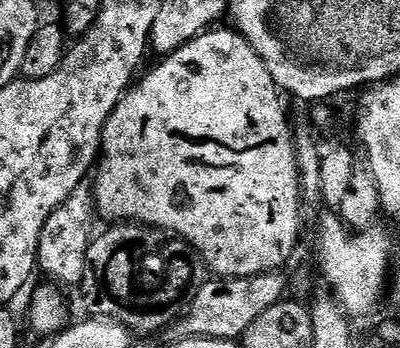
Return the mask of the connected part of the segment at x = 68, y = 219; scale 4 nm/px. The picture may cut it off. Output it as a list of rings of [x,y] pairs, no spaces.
[[[82,183],[78,186],[78,190],[74,190],[74,194],[70,194],[70,198],[66,198],[66,202],[62,202],[62,206],[58,206],[58,210],[50,216],[44,227],[42,238],[40,239],[39,271],[41,273],[44,271],[48,275],[45,277],[51,278],[60,286],[65,286],[64,284],[80,284],[83,280],[85,283],[86,273],[90,268],[88,249],[92,247],[94,239],[92,227],[95,226],[96,220],[98,221],[98,213],[96,211],[96,197],[93,189],[87,183]]]

